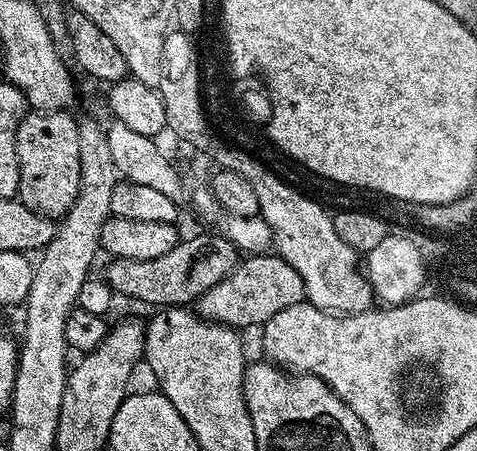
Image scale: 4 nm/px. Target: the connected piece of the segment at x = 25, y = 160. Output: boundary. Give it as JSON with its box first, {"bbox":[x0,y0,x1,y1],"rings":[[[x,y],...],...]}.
{"bbox":[17,111,81,218],"rings":[[[29,111],[17,128],[19,187],[17,197],[40,217],[64,218],[81,190],[78,118],[69,111]]]}

